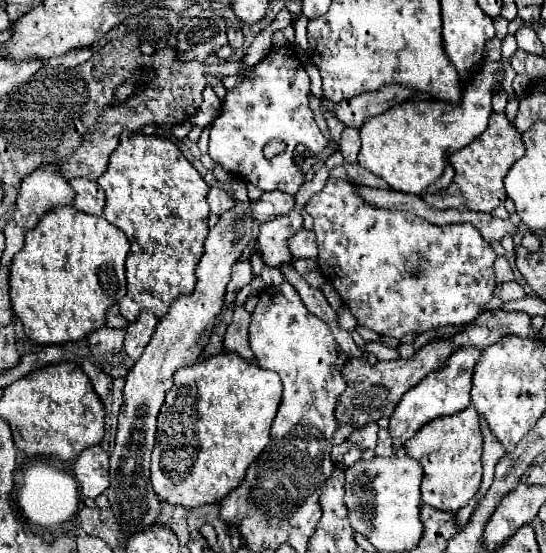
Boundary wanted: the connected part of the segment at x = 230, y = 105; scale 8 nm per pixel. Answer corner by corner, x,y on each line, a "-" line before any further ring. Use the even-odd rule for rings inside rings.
273,45
265,59
251,69
249,77
227,91
221,113
211,123
207,151
225,171
239,175
261,191
283,191
287,195
295,195
305,181
305,173
293,163
293,149
303,143
309,155
319,155
327,147
327,139
321,135
309,107
309,75
295,55
291,45
-
271,139
283,139
287,151
265,159
263,147

